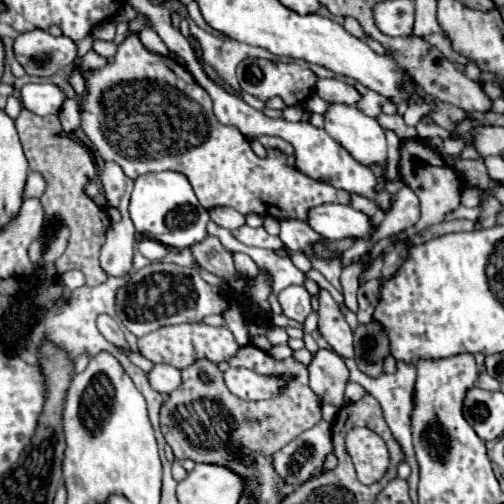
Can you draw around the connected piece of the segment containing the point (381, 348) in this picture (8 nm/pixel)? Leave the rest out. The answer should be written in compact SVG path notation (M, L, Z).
M379 321L359 323L353 331L353 349L355 349L355 363L361 373L369 377L383 375L383 363L385 357L391 355L389 349L389 337Z

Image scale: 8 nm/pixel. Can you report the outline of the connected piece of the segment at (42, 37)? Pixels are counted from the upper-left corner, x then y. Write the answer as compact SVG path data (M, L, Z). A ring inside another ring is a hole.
M33 29L17 35L13 53L27 75L51 77L73 65L77 47L69 37L53 37L47 31Z

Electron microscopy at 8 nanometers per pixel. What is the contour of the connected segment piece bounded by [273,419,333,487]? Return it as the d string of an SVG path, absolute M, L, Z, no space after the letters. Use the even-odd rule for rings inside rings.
M321 419L315 427L299 435L299 439L283 447L283 451L275 455L273 467L279 471L279 477L285 479L287 487L297 487L317 475L317 469L331 451L331 425Z

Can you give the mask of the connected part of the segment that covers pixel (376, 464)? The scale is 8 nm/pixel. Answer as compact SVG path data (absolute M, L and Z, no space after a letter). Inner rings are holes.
M355 427L347 433L347 453L355 463L357 477L363 485L383 479L389 469L389 451L385 441L371 429Z

